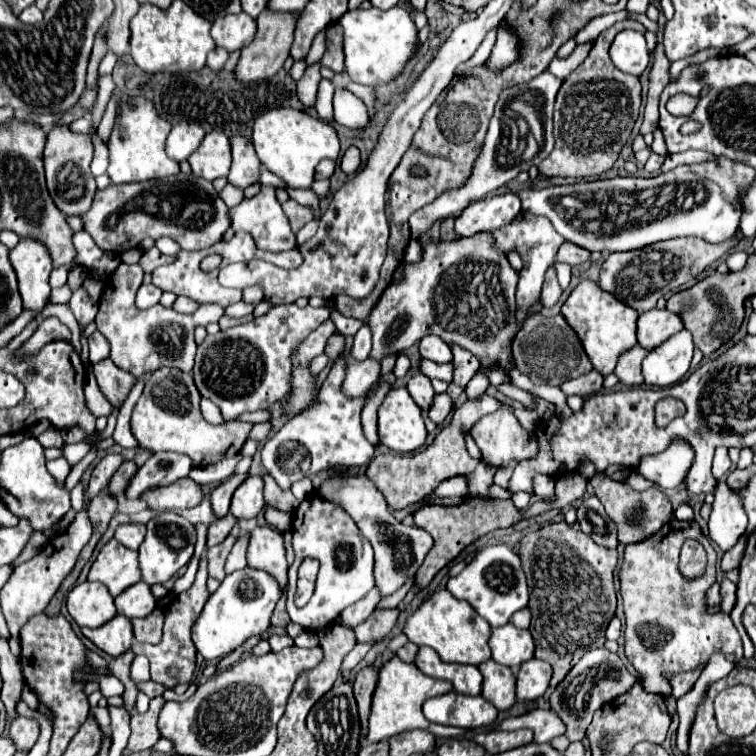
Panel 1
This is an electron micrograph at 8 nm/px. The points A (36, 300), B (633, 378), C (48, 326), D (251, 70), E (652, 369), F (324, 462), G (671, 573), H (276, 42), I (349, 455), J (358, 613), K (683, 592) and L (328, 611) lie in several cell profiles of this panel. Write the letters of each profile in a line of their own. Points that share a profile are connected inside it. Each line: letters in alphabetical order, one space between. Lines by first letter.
A
B
C
D H
E
F I
G K
J
L

